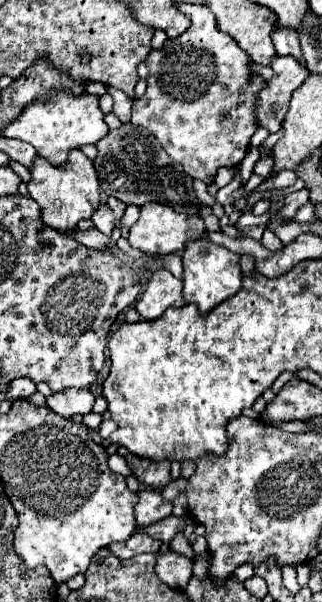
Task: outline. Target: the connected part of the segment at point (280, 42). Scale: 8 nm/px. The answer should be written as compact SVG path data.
M292 27L272 31L272 43L274 43L278 55L292 55L292 57L296 57L298 61L304 63L304 57L302 57L302 51L300 51L298 33Z

